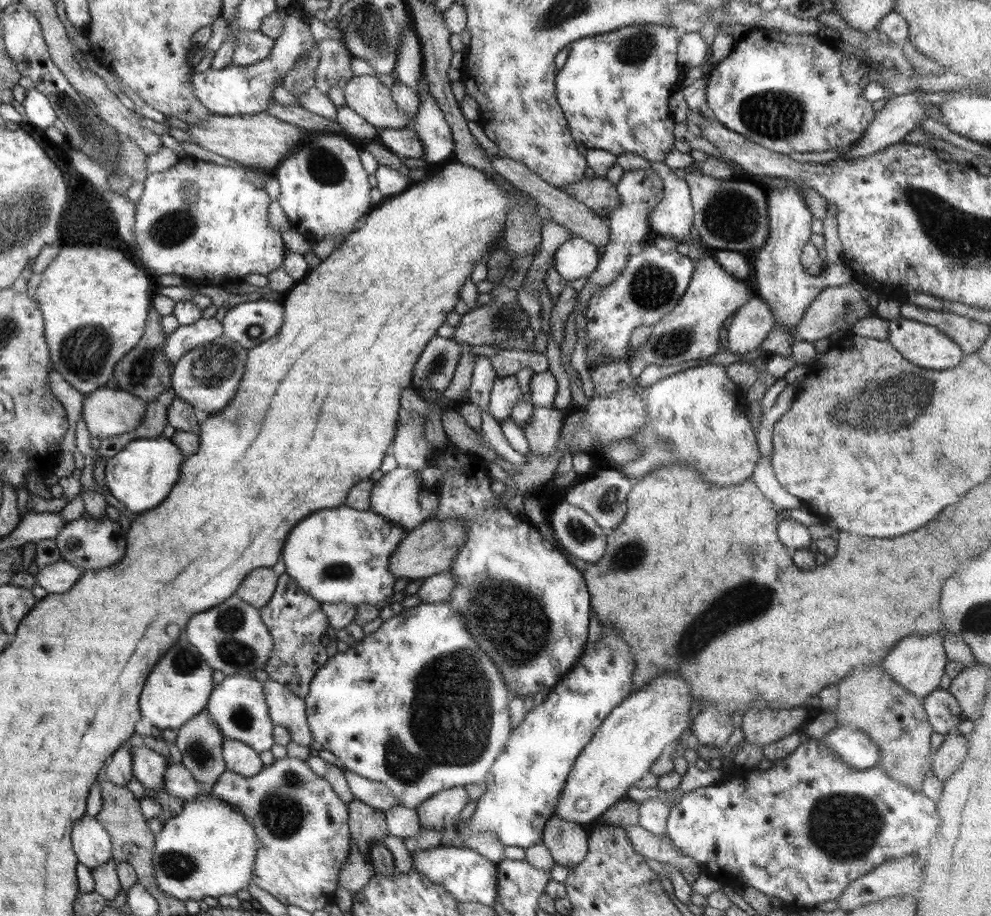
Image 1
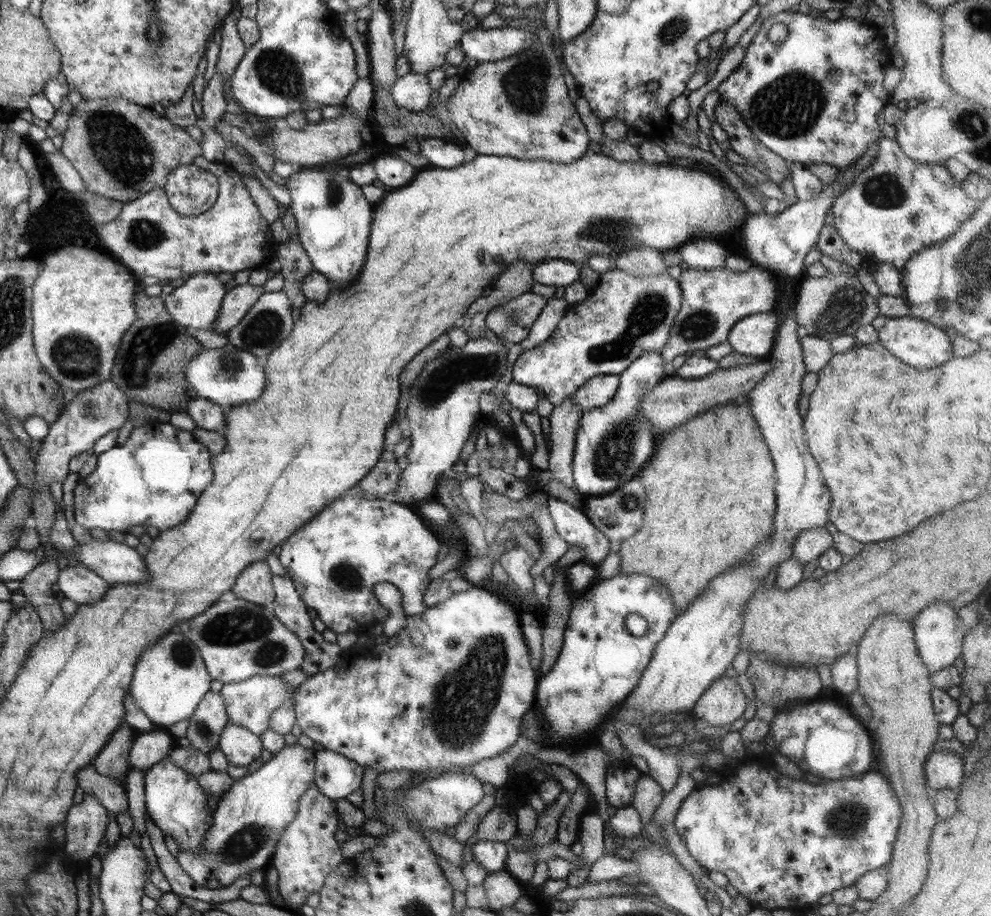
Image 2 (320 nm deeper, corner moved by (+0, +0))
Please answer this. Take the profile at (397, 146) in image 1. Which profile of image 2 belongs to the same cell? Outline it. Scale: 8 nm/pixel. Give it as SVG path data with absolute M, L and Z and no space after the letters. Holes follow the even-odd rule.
M436 137L419 139L421 153L429 160L428 167L456 168L470 159L467 147Z

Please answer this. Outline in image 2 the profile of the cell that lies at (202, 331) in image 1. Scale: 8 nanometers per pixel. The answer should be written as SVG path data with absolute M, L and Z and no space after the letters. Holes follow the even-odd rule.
M246 283L236 285L224 295L218 319L214 321L212 331L225 336L242 321L248 309L264 294L263 285Z

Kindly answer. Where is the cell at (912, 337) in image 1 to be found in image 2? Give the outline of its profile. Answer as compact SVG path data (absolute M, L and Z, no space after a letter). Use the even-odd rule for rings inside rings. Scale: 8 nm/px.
M878 315L872 320L872 326L878 332L879 342L902 363L914 368L930 369L945 364L953 358L950 336L944 329L934 326L916 317L890 318Z

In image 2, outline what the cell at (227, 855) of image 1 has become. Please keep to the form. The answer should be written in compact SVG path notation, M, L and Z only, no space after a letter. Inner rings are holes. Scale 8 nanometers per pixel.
M297 742L291 745L287 744L254 773L248 773L242 778L235 779L234 784L231 784L228 792L222 795L216 810L214 810L213 827L209 829L202 847L198 851L184 851L178 848L176 862L196 884L212 890L232 884L242 874L252 874L256 870L266 869L270 865L271 856L280 841L280 836L296 817L303 792L307 791L314 779L315 751L306 749Z

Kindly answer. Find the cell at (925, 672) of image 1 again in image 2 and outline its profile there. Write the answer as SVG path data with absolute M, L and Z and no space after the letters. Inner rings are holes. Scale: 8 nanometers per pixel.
M932 604L932 606L926 607L924 612L920 612L914 618L913 631L919 655L930 673L952 666L956 662L956 658L961 656L965 630L956 607L950 607L948 604Z

